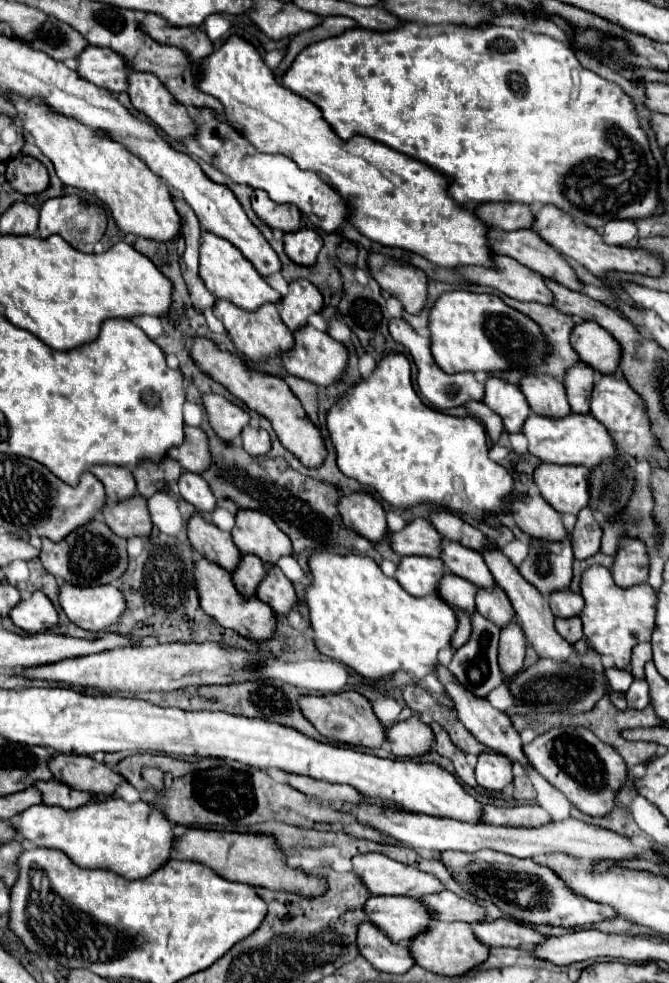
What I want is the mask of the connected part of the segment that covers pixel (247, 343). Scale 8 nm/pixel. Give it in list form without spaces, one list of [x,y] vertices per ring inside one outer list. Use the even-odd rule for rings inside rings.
[[[215,300],[213,304],[213,314],[223,322],[225,330],[229,332],[235,348],[247,356],[249,360],[265,360],[267,356],[279,356],[281,352],[287,352],[293,344],[293,334],[291,330],[283,324],[279,318],[277,306],[275,304],[263,304],[257,310],[249,312],[239,306],[235,306],[229,300]]]

